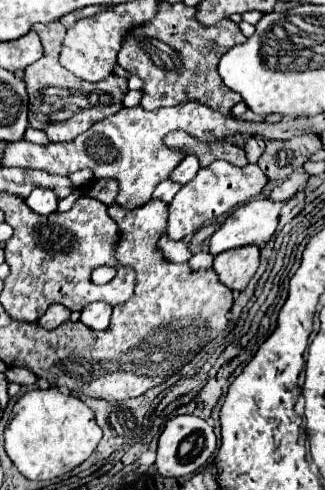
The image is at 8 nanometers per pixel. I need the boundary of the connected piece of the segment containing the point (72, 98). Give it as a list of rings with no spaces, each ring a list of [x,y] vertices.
[[[54,20],[48,24],[36,24],[34,32],[39,35],[42,48],[44,48],[44,56],[30,64],[24,70],[24,82],[28,88],[28,96],[30,96],[30,110],[28,110],[28,122],[32,128],[40,128],[46,132],[48,140],[54,142],[72,142],[76,136],[80,136],[82,132],[86,132],[94,122],[104,120],[112,114],[116,114],[118,110],[124,108],[122,98],[128,92],[128,80],[112,74],[106,80],[100,80],[100,98],[96,100],[96,104],[84,102],[78,94],[82,94],[84,90],[84,82],[78,80],[76,76],[72,76],[59,62],[60,44],[64,40],[64,32],[66,28]]]

